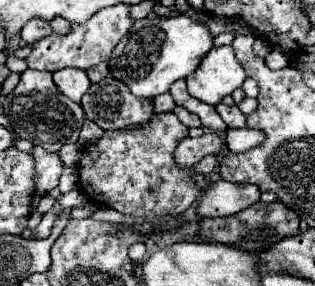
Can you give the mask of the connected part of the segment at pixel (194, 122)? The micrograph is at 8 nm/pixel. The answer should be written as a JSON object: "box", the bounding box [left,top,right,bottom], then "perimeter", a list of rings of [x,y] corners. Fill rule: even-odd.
{"box":[172,106,202,128],"perimeter":[[[176,106],[176,110],[172,110],[182,122],[184,122],[184,126],[188,126],[188,128],[200,128],[202,124],[200,124],[200,118],[196,116],[196,114],[192,114],[192,112],[188,112],[188,110],[184,110],[184,108],[180,108],[180,106]]]}

